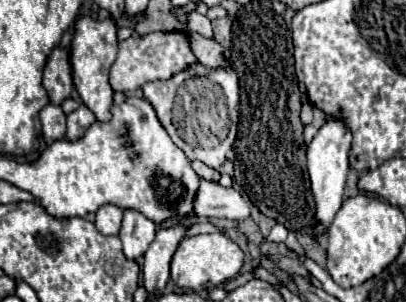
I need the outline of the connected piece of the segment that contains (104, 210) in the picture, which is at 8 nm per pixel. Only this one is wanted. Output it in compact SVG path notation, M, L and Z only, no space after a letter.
M101 205L95 213L95 225L103 235L117 235L121 229L121 219L123 219L123 209L117 205Z

